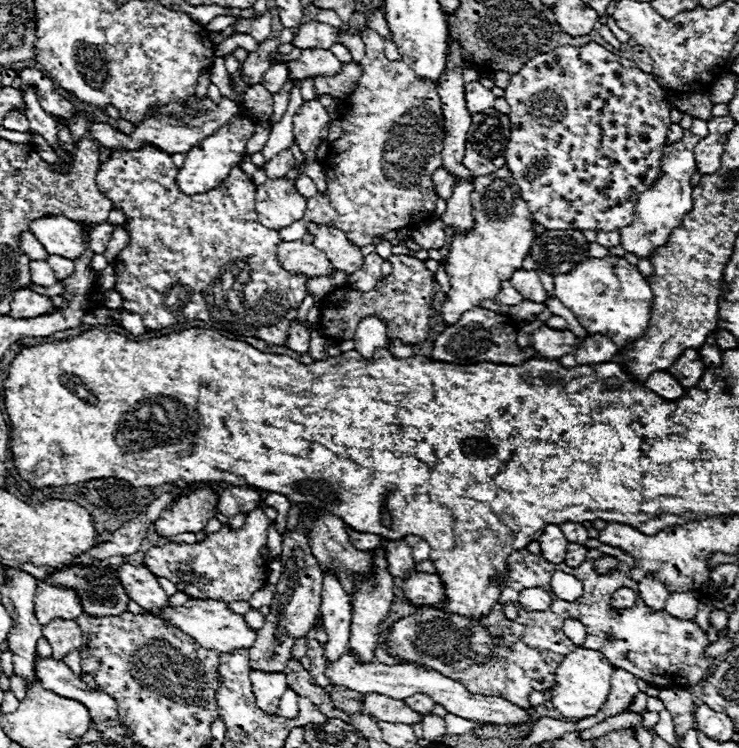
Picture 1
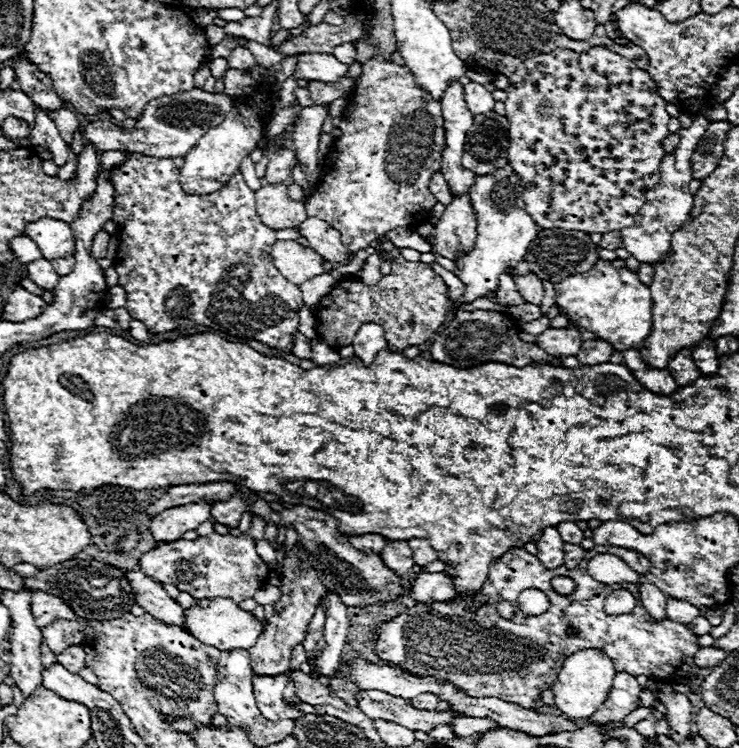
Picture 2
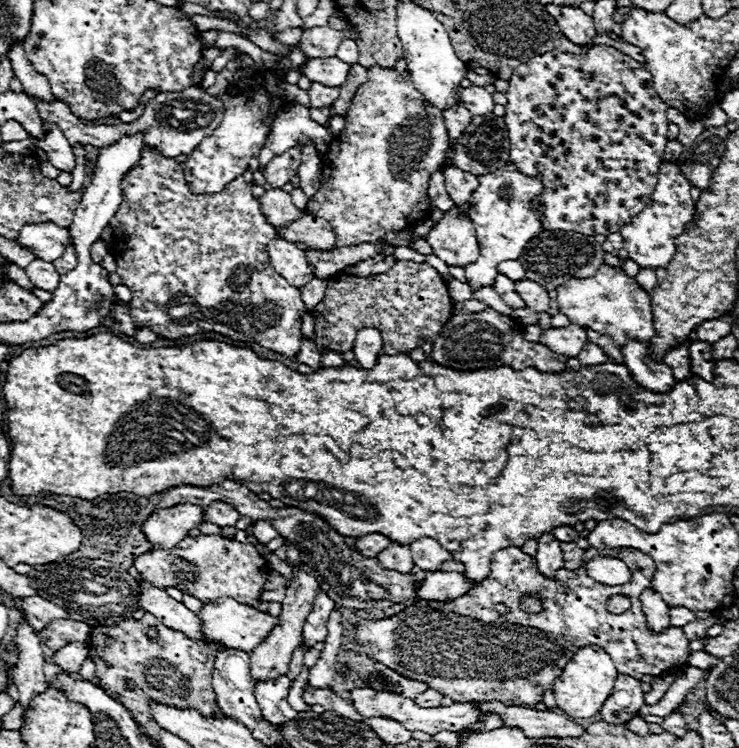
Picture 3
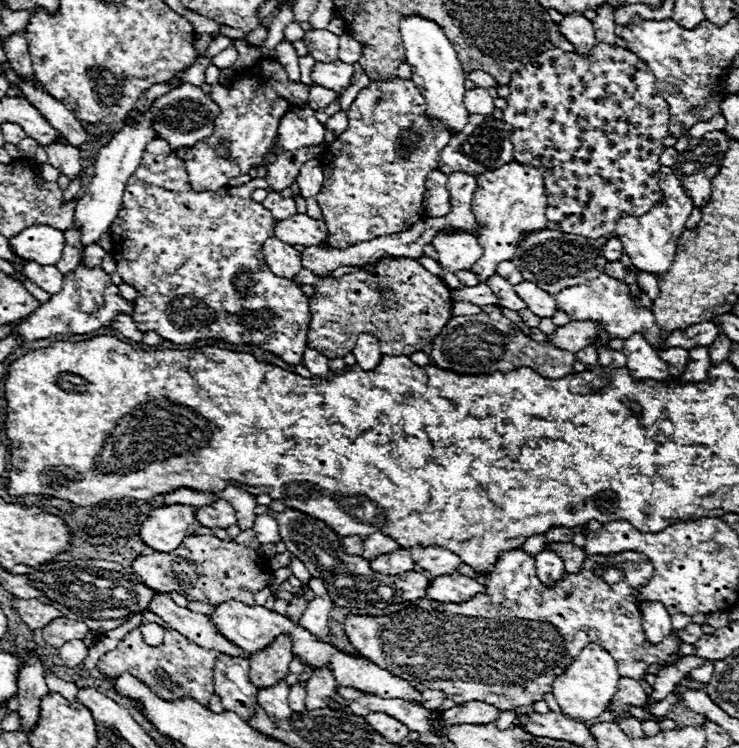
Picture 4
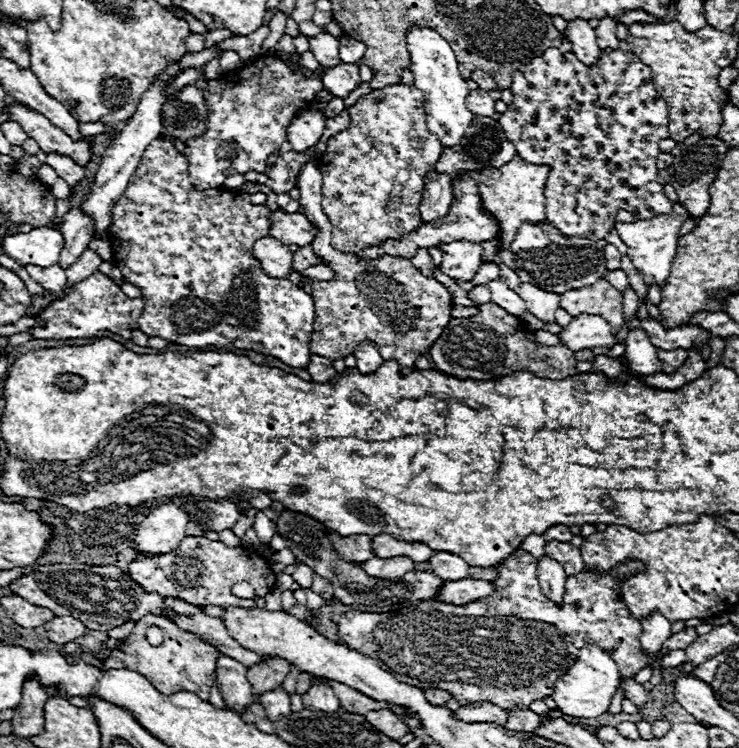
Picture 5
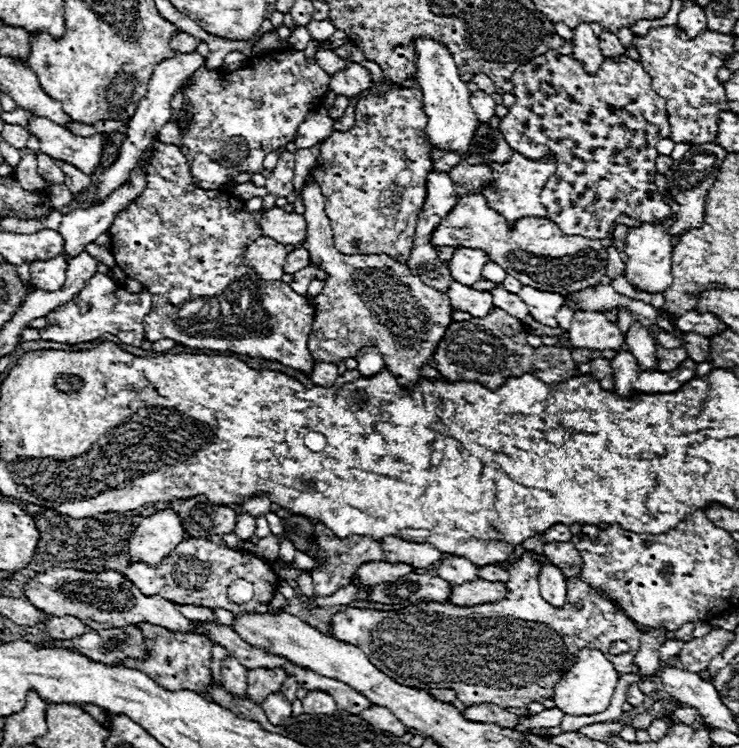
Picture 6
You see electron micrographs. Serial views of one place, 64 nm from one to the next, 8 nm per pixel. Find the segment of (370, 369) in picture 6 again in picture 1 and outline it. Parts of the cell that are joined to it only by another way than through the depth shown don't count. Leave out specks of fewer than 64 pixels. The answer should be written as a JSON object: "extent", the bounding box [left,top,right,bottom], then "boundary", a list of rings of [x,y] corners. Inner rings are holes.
{"extent":[354,316,388,358],"boundary":[[[374,316],[364,318],[358,324],[358,330],[356,330],[356,336],[354,336],[354,348],[364,358],[372,358],[376,348],[388,348],[384,322],[374,318]]]}

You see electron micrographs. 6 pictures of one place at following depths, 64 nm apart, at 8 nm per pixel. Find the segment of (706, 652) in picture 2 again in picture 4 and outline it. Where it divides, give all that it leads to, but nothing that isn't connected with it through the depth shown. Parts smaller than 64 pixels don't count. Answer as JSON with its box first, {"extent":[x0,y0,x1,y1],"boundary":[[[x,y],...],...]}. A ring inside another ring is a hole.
{"extent":[674,656,706,676],"boundary":[[[686,656],[686,658],[678,660],[674,666],[676,666],[678,670],[682,670],[682,672],[684,672],[684,676],[686,676],[690,670],[694,670],[694,668],[702,666],[704,662],[706,662],[706,660],[702,660],[702,658],[696,658],[696,656]]]}

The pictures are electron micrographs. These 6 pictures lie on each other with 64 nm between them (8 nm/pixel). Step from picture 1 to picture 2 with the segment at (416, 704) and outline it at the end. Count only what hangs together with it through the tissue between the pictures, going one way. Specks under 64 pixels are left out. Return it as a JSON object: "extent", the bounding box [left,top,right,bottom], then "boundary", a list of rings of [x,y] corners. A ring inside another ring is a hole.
{"extent":[410,692,438,710],"boundary":[[[426,692],[426,694],[420,694],[420,696],[416,696],[414,700],[410,700],[412,704],[414,704],[414,708],[418,708],[418,710],[436,710],[436,706],[438,706],[438,696],[434,696],[434,694],[430,694],[430,692]]]}

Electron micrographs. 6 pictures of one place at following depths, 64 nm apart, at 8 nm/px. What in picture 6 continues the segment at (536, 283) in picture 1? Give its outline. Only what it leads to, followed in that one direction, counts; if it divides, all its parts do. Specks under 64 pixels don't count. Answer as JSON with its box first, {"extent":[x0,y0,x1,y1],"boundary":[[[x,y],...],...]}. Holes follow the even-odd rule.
{"extent":[518,286,564,328],"boundary":[[[522,286],[522,290],[518,292],[518,296],[522,298],[522,302],[526,302],[528,306],[528,312],[530,316],[544,324],[544,326],[550,326],[550,328],[556,328],[558,322],[556,322],[556,312],[562,308],[564,300],[560,294],[546,294],[546,292],[540,292],[540,290],[534,290],[530,286]]]}

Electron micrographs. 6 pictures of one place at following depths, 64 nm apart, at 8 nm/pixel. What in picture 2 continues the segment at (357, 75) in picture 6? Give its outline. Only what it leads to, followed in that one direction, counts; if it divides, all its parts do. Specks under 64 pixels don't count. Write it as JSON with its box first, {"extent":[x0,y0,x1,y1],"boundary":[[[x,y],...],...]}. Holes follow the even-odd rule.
{"extent":[294,54,348,82],"boundary":[[[302,54],[294,76],[318,82],[340,82],[348,72],[348,64],[338,62],[332,54]]]}

